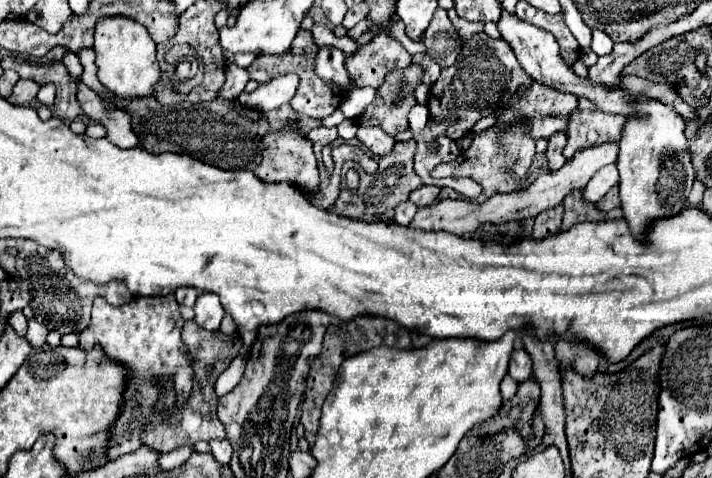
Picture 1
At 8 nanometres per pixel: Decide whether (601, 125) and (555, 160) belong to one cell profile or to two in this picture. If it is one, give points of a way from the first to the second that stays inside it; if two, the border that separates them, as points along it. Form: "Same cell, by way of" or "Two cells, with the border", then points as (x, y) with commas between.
Two cells, with the border (564, 131), (567, 136), (567, 142), (563, 151), (563, 155), (567, 159)

